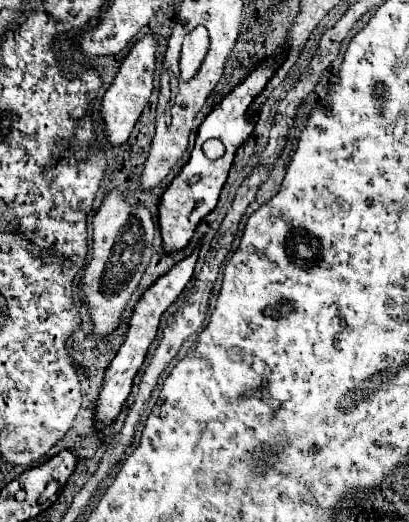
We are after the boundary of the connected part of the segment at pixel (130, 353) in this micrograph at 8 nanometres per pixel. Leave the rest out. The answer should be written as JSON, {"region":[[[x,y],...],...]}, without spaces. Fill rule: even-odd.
{"region":[[[200,242],[196,244],[194,252],[190,256],[186,256],[184,260],[180,260],[178,264],[174,264],[170,268],[170,272],[166,272],[164,276],[160,276],[150,288],[148,292],[144,292],[142,300],[134,306],[134,314],[132,314],[132,320],[130,320],[130,328],[128,328],[128,336],[122,344],[122,348],[118,350],[116,358],[110,362],[108,370],[106,370],[106,378],[104,378],[104,386],[102,386],[102,392],[100,392],[100,398],[98,398],[98,406],[96,406],[96,412],[98,412],[98,428],[102,428],[104,424],[112,424],[114,418],[118,416],[118,412],[122,410],[128,394],[130,394],[130,388],[132,388],[132,380],[136,376],[136,372],[140,370],[142,362],[144,362],[144,356],[146,356],[146,350],[148,346],[152,344],[154,336],[156,336],[156,330],[158,330],[158,322],[160,322],[160,316],[168,310],[168,306],[180,296],[180,292],[186,288],[188,280],[192,278],[194,274],[194,266],[196,266],[196,260],[198,260],[198,250],[200,250]]]}

